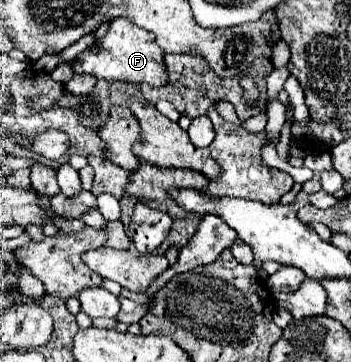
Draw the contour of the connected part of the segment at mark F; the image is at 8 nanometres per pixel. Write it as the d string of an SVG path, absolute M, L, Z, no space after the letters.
M113 18L109 28L103 36L97 36L93 44L77 54L77 58L69 60L69 66L77 74L91 74L103 80L121 80L129 84L149 84L149 86L163 86L165 66L163 66L163 50L155 42L155 34L141 30L129 18Z

